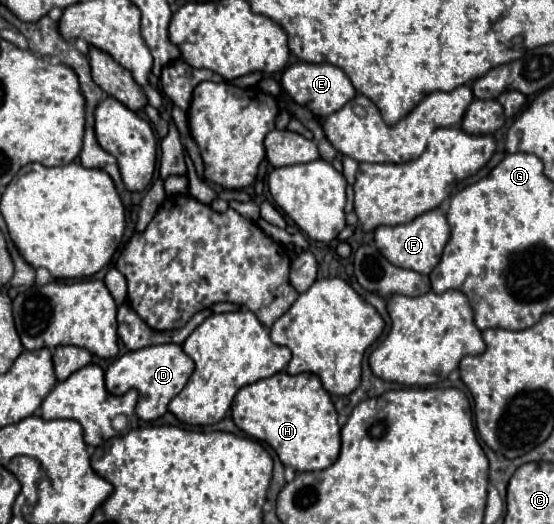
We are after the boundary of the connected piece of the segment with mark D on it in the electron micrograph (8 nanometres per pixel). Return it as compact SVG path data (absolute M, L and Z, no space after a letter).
M159 344L159 346L147 346L135 352L127 352L121 358L117 358L105 372L105 386L113 396L121 396L127 390L135 388L139 392L139 404L135 408L135 414L141 420L155 420L167 412L167 404L173 396L177 396L183 386L187 384L191 372L193 372L193 360L183 352L177 344Z

